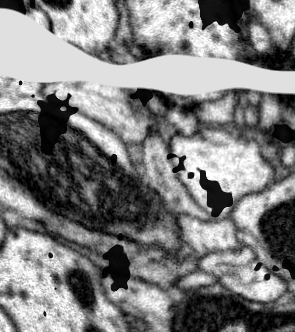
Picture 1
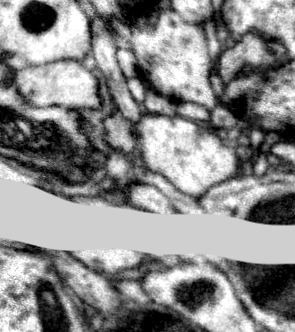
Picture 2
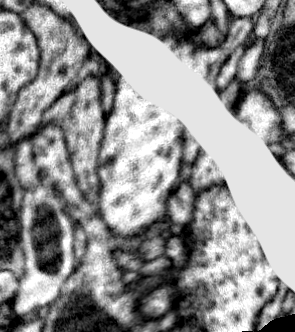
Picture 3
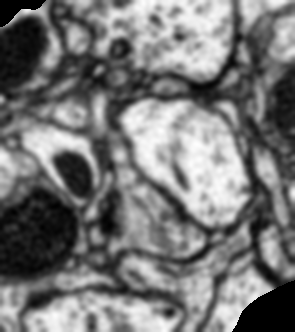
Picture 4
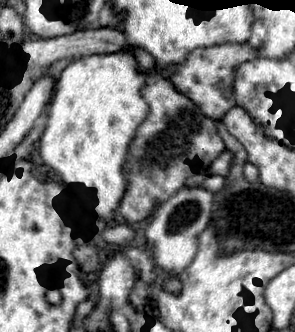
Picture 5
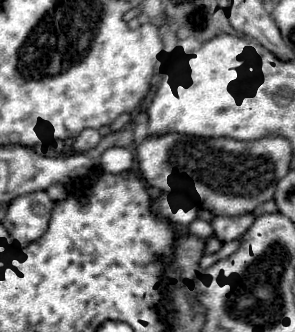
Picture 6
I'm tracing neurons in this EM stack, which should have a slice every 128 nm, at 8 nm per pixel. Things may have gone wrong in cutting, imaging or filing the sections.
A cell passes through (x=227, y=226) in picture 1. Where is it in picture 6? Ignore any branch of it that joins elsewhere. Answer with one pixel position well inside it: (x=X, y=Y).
(x=226, y=177)

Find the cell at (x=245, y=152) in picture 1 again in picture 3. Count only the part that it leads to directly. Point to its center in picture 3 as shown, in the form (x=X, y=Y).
(x=139, y=158)

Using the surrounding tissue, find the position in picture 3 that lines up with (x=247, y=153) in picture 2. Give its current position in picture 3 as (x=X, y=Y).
(x=165, y=249)

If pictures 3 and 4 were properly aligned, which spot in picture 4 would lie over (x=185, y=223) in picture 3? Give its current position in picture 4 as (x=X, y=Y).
(x=163, y=63)

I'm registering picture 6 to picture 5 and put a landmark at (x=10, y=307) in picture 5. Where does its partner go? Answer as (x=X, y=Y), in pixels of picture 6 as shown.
(x=17, y=80)

